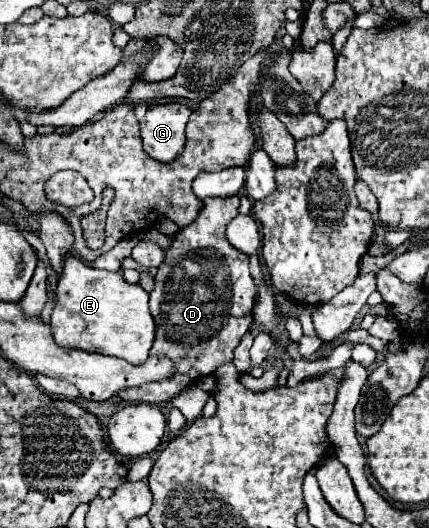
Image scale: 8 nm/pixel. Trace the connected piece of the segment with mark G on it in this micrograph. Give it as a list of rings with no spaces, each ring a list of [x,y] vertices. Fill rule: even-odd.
[[[180,102],[152,104],[146,116],[140,120],[140,136],[144,152],[158,160],[174,160],[186,142],[184,128],[190,116],[190,108]]]

